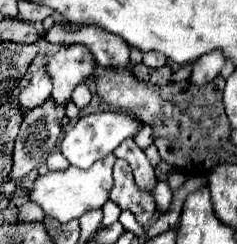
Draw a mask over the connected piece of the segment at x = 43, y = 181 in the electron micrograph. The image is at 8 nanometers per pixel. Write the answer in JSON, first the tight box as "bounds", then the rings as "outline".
{"bounds":[29,154,117,222],"outline":[[[109,154],[101,160],[97,160],[89,170],[69,166],[63,172],[47,172],[45,176],[37,176],[37,180],[29,192],[29,198],[45,210],[45,216],[57,218],[59,222],[75,220],[93,208],[101,208],[109,200],[109,192],[113,188],[115,160],[117,160],[115,154]]]}

